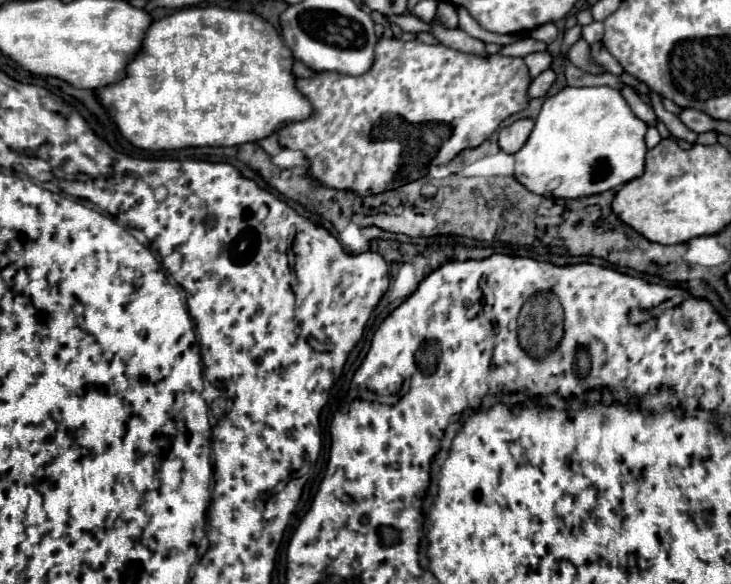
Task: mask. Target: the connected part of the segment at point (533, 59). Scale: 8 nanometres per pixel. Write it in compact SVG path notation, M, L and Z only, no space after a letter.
M544 51L544 53L532 53L532 55L524 57L524 61L526 61L532 77L538 77L542 71L546 71L550 67L552 55L548 51Z

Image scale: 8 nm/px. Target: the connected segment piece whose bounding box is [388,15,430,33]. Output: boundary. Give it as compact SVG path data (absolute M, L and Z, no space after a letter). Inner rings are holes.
M402 15L402 17L388 17L392 23L398 23L400 25L400 29L402 31L408 31L408 33L420 33L420 31L428 31L430 27L424 23L424 21L420 21L420 19L416 19L416 17L412 17L412 15Z

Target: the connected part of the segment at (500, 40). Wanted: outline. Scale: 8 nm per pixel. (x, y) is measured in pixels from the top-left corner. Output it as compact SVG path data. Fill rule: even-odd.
M456 7L456 13L458 13L458 19L460 19L460 29L466 31L468 35L484 41L484 43L498 43L498 45L508 45L508 43L514 43L518 39L522 39L522 35L498 35L498 33L490 33L486 29L482 29L472 17L470 13L464 9L464 7Z

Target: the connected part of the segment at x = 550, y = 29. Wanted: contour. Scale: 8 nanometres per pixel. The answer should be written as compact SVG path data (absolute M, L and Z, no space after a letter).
M544 23L540 27L536 27L534 31L530 31L530 37L538 39L538 41L544 41L544 43L552 43L558 35L558 29L554 23Z

